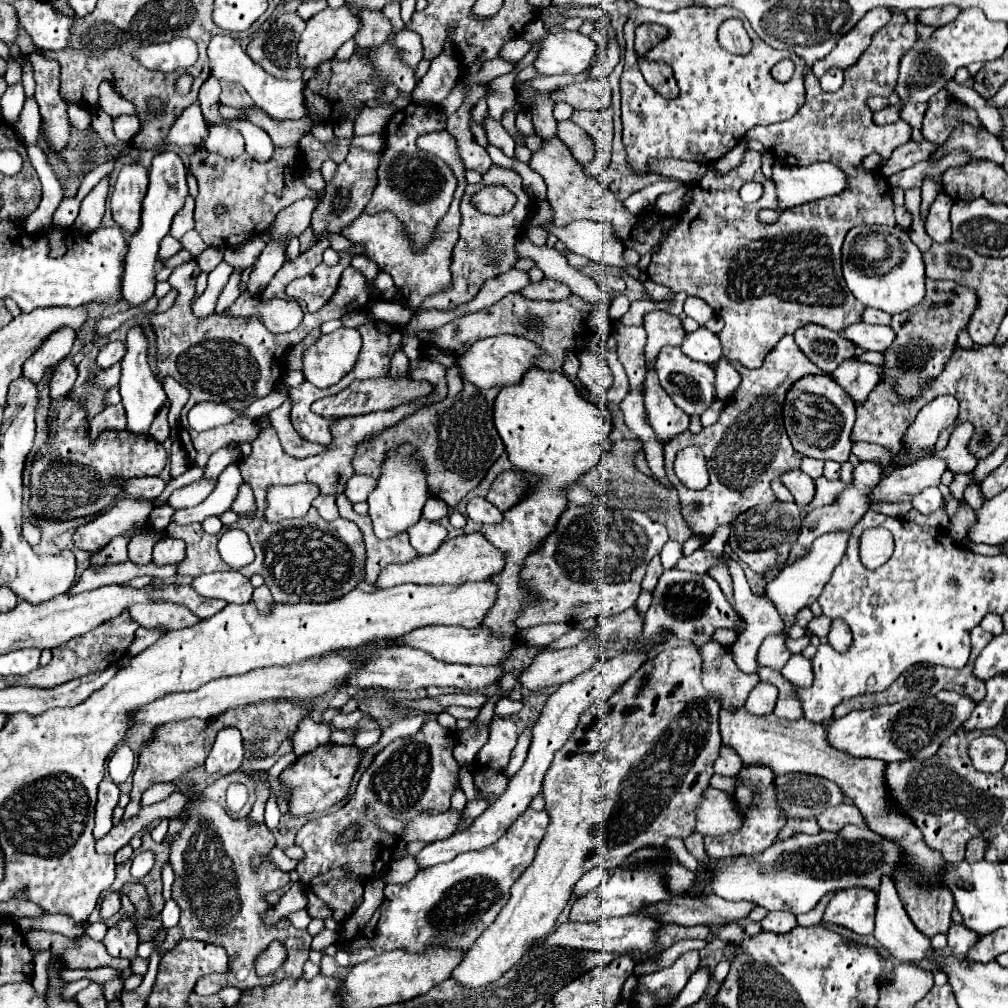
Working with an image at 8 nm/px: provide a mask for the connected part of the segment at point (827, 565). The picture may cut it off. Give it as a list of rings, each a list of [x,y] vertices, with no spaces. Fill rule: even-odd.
[[[826,532],[824,536],[820,536],[820,538],[816,538],[812,542],[812,546],[808,548],[808,554],[800,556],[798,560],[794,560],[786,568],[782,568],[780,574],[766,584],[766,596],[774,602],[776,610],[780,612],[780,616],[782,616],[782,620],[786,624],[786,628],[792,626],[794,614],[800,608],[810,606],[820,596],[820,592],[822,592],[824,584],[830,580],[834,568],[846,556],[848,538],[850,538],[850,532]]]

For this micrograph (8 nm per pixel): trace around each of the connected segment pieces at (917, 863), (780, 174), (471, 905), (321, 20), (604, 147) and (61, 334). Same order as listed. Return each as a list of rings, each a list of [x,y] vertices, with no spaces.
[[[740,708],[736,712],[722,710],[718,722],[722,744],[734,748],[744,764],[768,766],[776,776],[788,772],[806,772],[840,784],[846,796],[854,800],[854,804],[868,820],[868,828],[886,840],[894,840],[900,846],[900,868],[894,874],[894,882],[910,920],[916,924],[920,932],[924,932],[930,938],[938,932],[948,932],[952,924],[950,912],[954,908],[954,900],[950,888],[942,884],[944,856],[924,842],[924,836],[914,824],[914,820],[894,800],[884,778],[884,760],[854,758],[846,752],[836,750],[828,742],[826,728],[822,724],[808,722],[806,718],[790,722],[784,718],[776,718],[774,714],[752,716],[744,712],[744,708]]]
[[[822,162],[822,164],[812,164],[812,166],[788,166],[788,164],[774,164],[772,168],[772,180],[776,182],[776,188],[778,188],[778,200],[780,200],[780,208],[774,212],[774,210],[762,210],[760,212],[760,220],[770,224],[770,222],[776,222],[776,216],[780,210],[784,208],[792,208],[796,204],[804,204],[804,202],[810,202],[810,200],[818,200],[818,198],[826,198],[826,196],[834,196],[834,194],[840,194],[844,192],[848,186],[850,186],[850,180],[848,180],[848,174],[842,172],[836,164],[828,164],[828,162]]]
[[[528,808],[512,828],[484,852],[466,852],[450,862],[424,868],[408,884],[386,884],[384,902],[354,940],[340,948],[352,950],[350,964],[360,964],[394,948],[424,952],[426,946],[442,944],[468,950],[508,902],[510,886],[532,864],[548,828],[548,812]]]
[[[326,8],[306,22],[306,30],[298,42],[302,68],[318,66],[330,60],[336,50],[360,30],[362,18],[352,8]]]
[[[574,110],[571,120],[582,128],[593,140],[595,158],[584,166],[584,172],[596,178],[604,165],[610,162],[613,138],[613,110],[587,111]]]
[[[66,326],[52,332],[50,336],[46,336],[44,342],[40,344],[40,348],[24,362],[22,374],[28,376],[34,384],[38,384],[40,378],[44,376],[46,368],[50,368],[52,364],[58,364],[60,360],[64,360],[64,356],[72,348],[74,336],[76,336],[74,330],[66,328]]]

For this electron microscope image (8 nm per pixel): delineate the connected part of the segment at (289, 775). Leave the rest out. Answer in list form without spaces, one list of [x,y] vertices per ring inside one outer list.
[[[324,744],[318,746],[314,752],[300,756],[290,768],[280,774],[280,778],[286,778],[286,784],[290,786],[290,814],[300,816],[308,812],[322,812],[344,800],[350,790],[352,776],[358,770],[358,764],[360,758],[356,746]]]

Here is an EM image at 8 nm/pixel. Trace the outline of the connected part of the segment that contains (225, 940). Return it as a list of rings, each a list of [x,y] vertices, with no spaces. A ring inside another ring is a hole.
[[[188,782],[188,804],[182,830],[170,842],[170,864],[174,868],[174,886],[172,898],[182,908],[180,922],[174,928],[166,930],[164,948],[160,952],[168,952],[182,938],[212,942],[216,946],[224,946],[230,958],[228,972],[224,974],[208,974],[196,982],[196,994],[212,996],[224,986],[234,986],[240,992],[250,992],[254,988],[266,988],[284,978],[302,978],[302,966],[308,962],[312,936],[306,930],[294,930],[288,920],[278,922],[274,928],[266,928],[262,924],[262,912],[268,910],[268,904],[262,902],[264,894],[272,890],[280,890],[290,882],[288,872],[280,872],[270,862],[262,864],[260,872],[254,874],[250,868],[250,858],[254,854],[268,854],[268,850],[276,844],[272,832],[266,824],[254,824],[248,816],[230,818],[228,812],[212,800],[200,798],[194,792],[194,784]],[[274,942],[282,942],[288,956],[284,964],[266,976],[256,974],[258,956]]]

